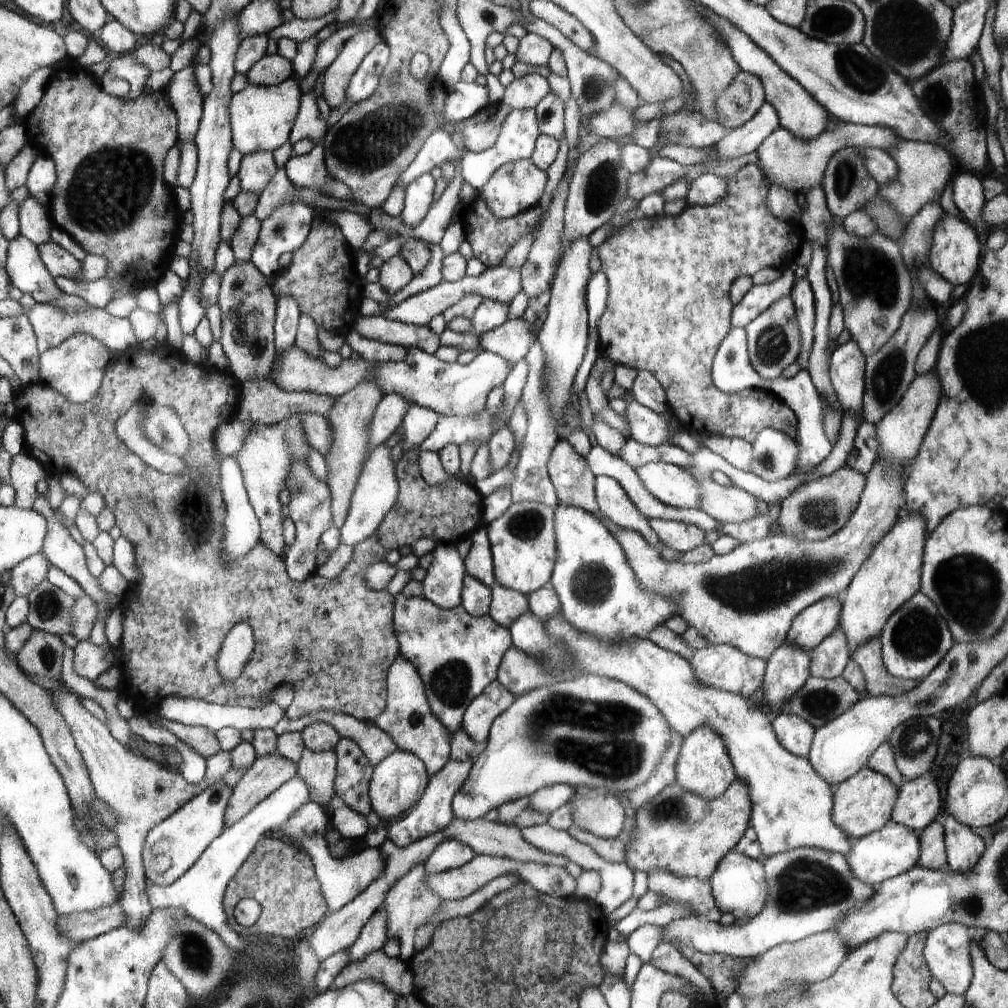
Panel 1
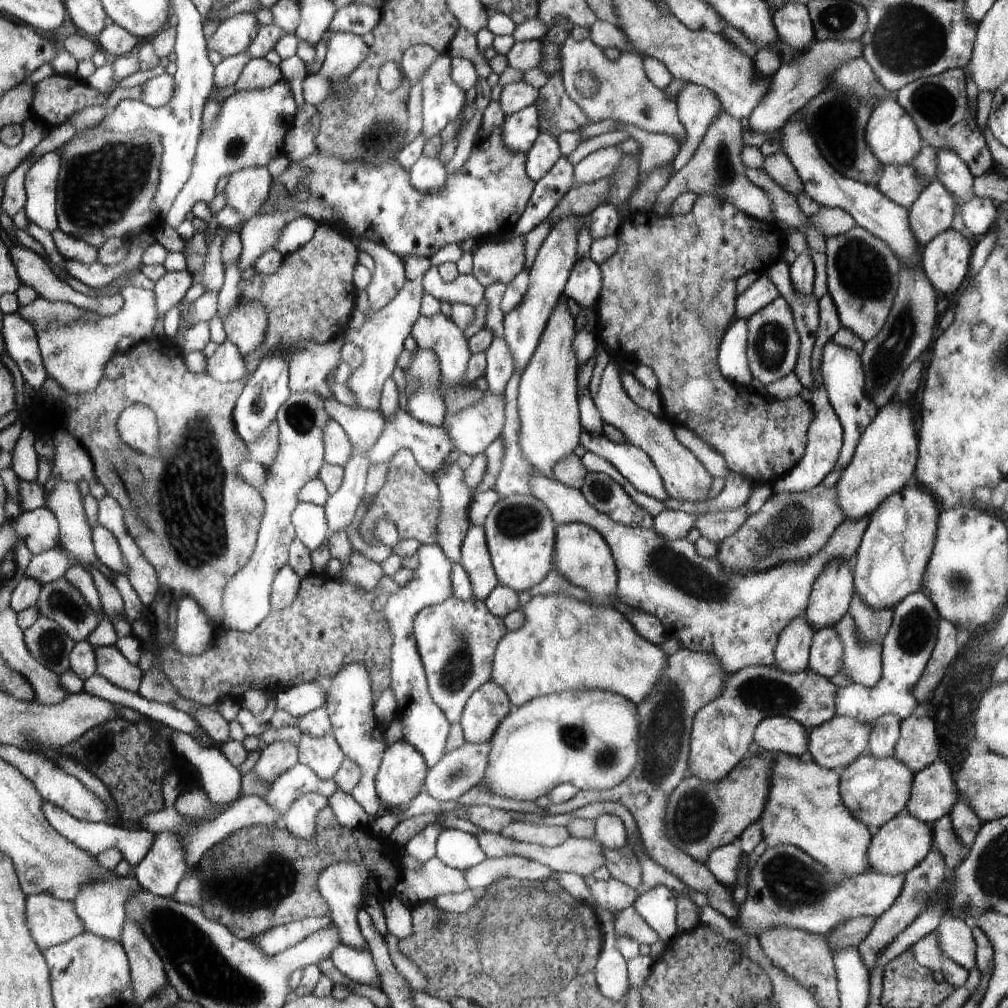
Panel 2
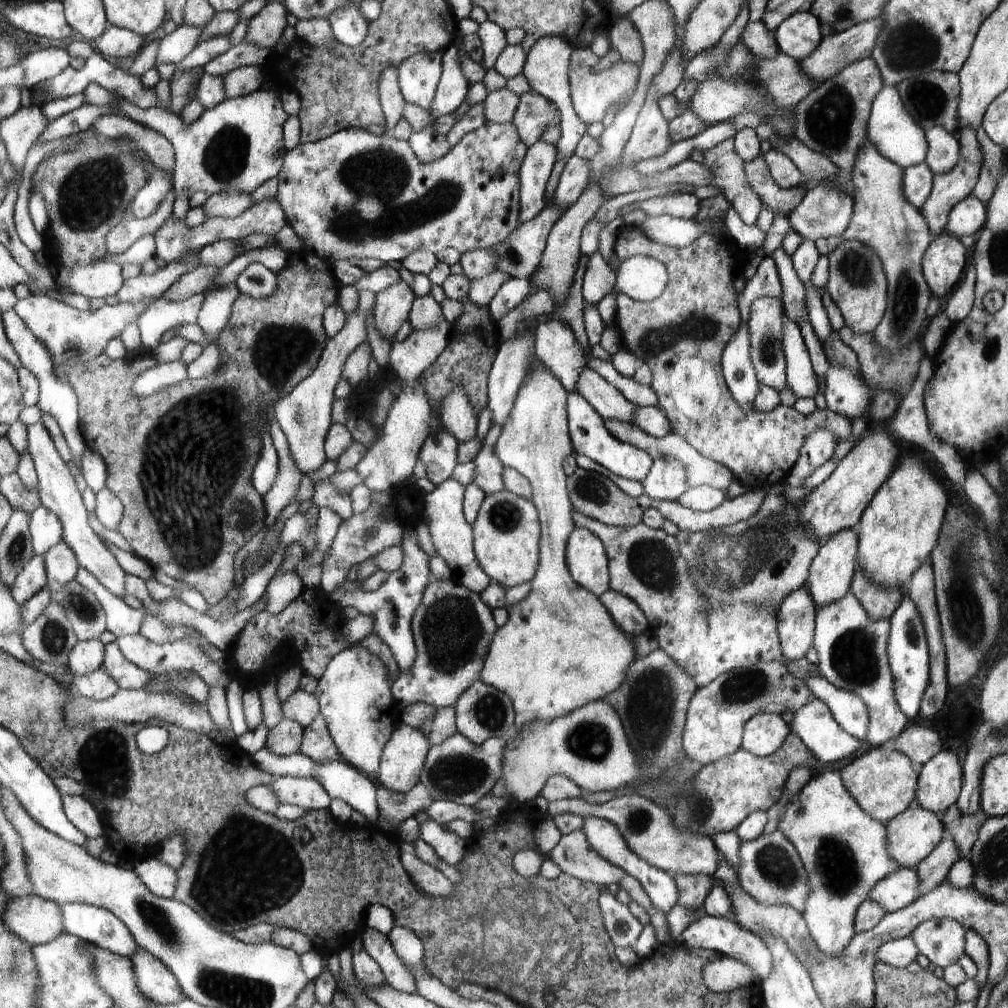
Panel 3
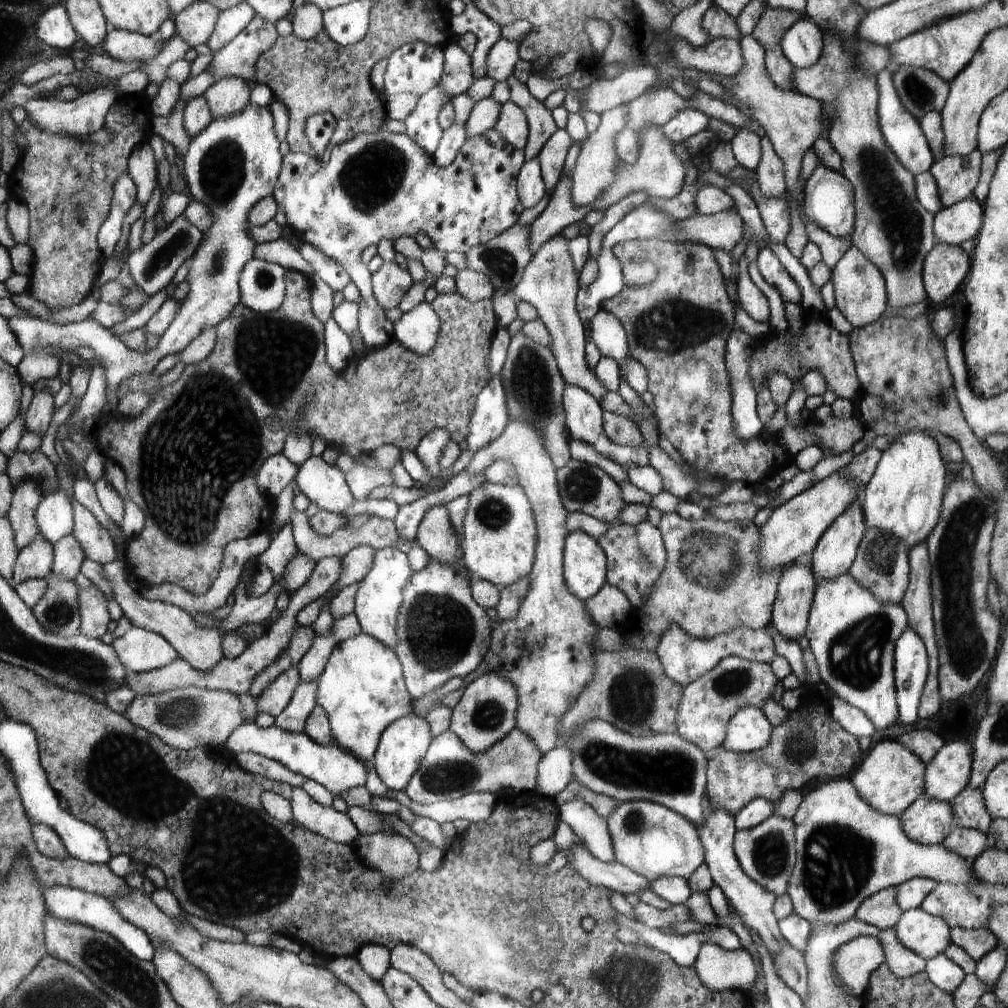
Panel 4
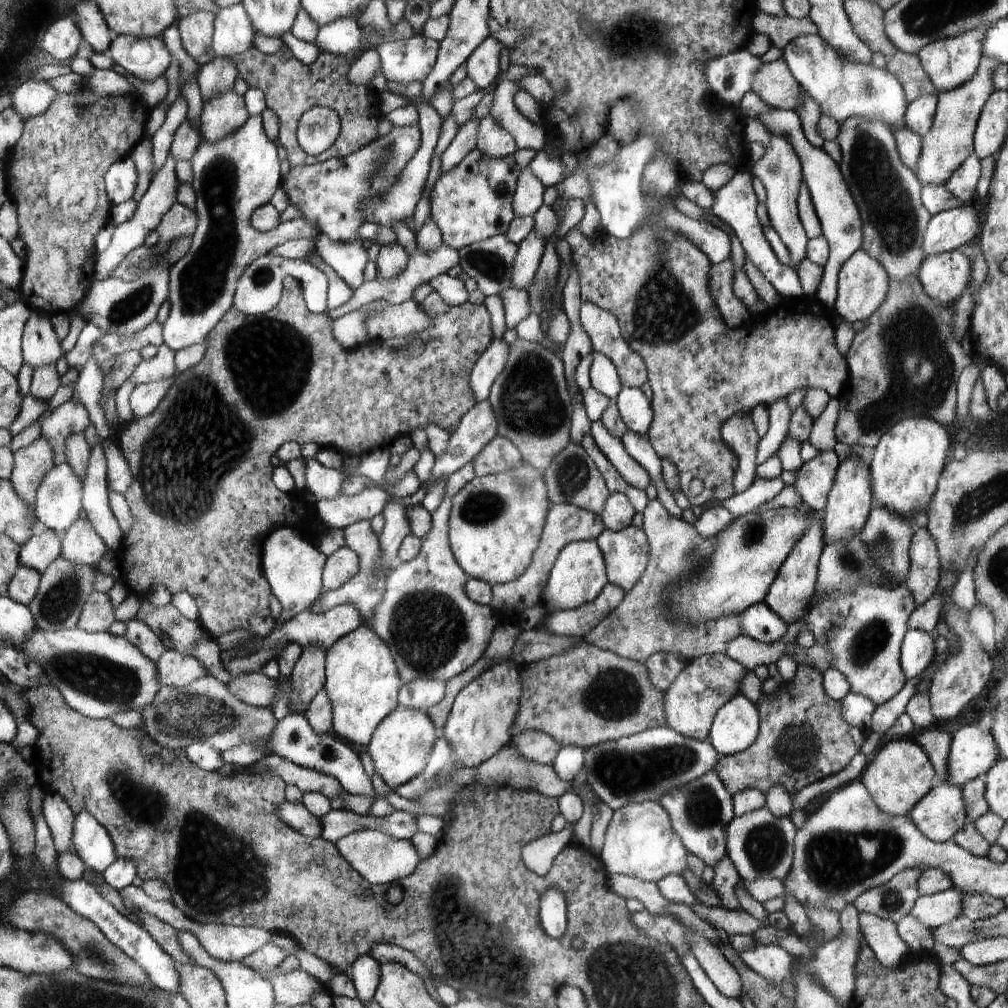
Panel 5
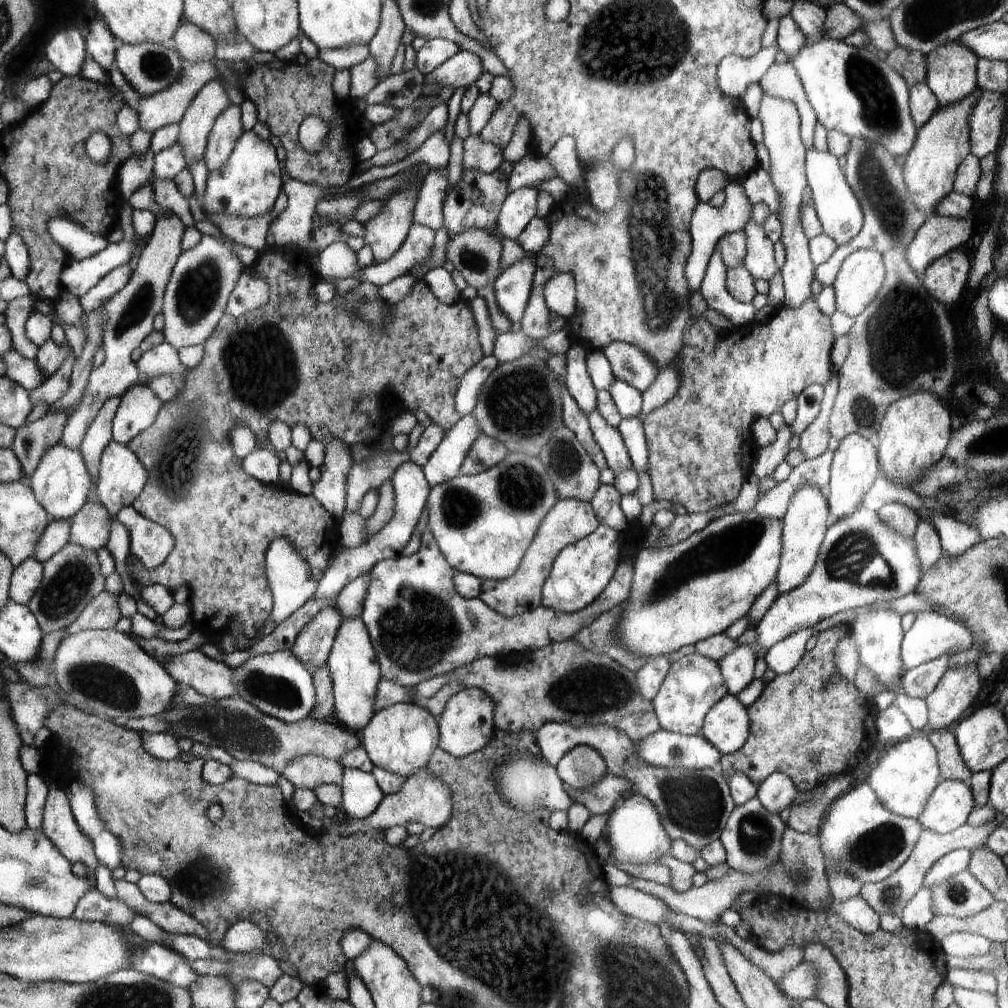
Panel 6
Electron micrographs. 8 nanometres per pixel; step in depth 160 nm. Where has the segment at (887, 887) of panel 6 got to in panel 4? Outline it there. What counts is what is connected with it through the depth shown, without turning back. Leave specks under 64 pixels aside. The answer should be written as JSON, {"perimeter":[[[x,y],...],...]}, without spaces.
{"perimeter":[[[890,887],[870,897],[857,911],[856,917],[865,924],[884,929],[897,925],[903,914],[898,903],[898,890]]]}

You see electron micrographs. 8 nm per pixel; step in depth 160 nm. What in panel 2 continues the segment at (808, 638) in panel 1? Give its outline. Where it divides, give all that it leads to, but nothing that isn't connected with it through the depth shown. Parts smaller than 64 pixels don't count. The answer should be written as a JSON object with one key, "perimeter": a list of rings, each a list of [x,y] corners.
{"perimeter":[[[835,559],[826,565],[804,612],[814,630],[834,627],[845,617],[856,596],[854,582],[852,562]]]}

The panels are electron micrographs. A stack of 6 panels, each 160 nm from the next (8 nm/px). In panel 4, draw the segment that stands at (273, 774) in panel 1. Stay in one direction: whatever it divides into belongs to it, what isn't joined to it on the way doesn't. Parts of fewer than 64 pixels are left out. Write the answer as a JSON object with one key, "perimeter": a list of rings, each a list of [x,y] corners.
{"perimeter":[[[318,678],[312,682],[300,680],[296,690],[292,692],[290,702],[275,717],[275,726],[287,732],[303,732],[310,714],[316,706],[316,692],[318,692]]]}

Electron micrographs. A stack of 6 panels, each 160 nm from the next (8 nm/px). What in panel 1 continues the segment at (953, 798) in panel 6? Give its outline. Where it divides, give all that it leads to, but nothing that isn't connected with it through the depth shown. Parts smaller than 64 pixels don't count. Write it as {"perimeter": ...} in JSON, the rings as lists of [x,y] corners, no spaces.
{"perimeter":[[[890,820],[880,830],[854,840],[846,860],[858,880],[876,888],[881,882],[906,873],[916,866],[920,860],[920,850],[921,842],[918,835],[908,827]]]}

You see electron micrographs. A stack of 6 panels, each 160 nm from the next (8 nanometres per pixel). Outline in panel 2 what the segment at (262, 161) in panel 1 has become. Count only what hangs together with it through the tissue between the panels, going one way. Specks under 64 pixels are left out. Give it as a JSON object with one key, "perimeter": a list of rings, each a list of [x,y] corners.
{"perimeter":[[[267,166],[238,170],[233,173],[224,190],[227,205],[237,210],[244,224],[261,210],[273,183],[273,176]]]}

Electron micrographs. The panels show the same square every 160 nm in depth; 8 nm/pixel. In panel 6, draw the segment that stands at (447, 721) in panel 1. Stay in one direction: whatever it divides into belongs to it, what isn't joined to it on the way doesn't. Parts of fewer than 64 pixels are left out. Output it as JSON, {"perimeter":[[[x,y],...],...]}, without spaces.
{"perimeter":[[[627,520],[627,527],[622,532],[622,543],[625,544],[625,548],[622,562],[617,566],[618,574],[613,574],[614,582],[610,582],[610,590],[606,590],[606,594],[602,594],[602,598],[598,598],[598,602],[594,602],[594,606],[588,605],[585,609],[575,613],[563,613],[540,605],[537,609],[513,616],[510,619],[505,615],[498,614],[498,611],[482,602],[478,597],[467,599],[457,593],[453,579],[456,571],[445,559],[445,555],[427,526],[421,534],[421,545],[416,553],[410,556],[381,560],[370,570],[371,581],[361,619],[366,625],[372,646],[376,651],[383,678],[405,687],[415,687],[431,678],[450,675],[458,667],[466,666],[474,662],[475,659],[508,657],[510,654],[522,654],[530,652],[530,650],[542,649],[550,643],[574,639],[579,630],[590,626],[601,614],[622,604],[629,595],[633,579],[634,554],[636,554],[638,546],[642,546],[646,534],[642,524],[640,524],[641,529],[635,526],[638,521]]]}

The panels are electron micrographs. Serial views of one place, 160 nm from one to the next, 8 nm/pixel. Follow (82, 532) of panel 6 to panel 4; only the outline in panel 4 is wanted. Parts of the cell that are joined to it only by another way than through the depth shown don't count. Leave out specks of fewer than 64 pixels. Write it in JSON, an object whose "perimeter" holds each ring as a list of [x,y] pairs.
{"perimeter":[[[73,533],[70,537],[64,538],[56,544],[56,560],[54,574],[58,578],[70,578],[77,580],[82,574],[82,564],[88,557],[84,546],[78,541]]]}

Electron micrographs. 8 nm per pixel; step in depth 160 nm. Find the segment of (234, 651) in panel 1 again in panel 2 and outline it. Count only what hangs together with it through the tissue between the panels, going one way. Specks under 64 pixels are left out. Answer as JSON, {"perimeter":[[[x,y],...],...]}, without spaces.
{"perimeter":[[[298,392],[290,393],[286,402],[280,407],[275,418],[279,428],[279,445],[275,459],[271,467],[264,465],[267,470],[267,480],[259,488],[261,497],[264,499],[265,508],[261,518],[260,535],[257,538],[256,548],[253,556],[226,584],[222,595],[221,622],[225,629],[239,630],[242,633],[250,633],[258,628],[262,619],[271,611],[271,584],[273,583],[276,571],[288,562],[288,547],[292,539],[296,536],[296,527],[291,521],[290,516],[296,504],[297,492],[308,482],[317,478],[320,467],[324,463],[323,453],[323,426],[329,416],[324,412],[323,400],[316,393]]]}

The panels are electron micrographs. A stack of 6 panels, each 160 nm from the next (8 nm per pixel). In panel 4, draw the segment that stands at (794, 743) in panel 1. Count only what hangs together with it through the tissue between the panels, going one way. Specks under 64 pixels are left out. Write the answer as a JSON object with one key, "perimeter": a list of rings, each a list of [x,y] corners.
{"perimeter":[[[744,706],[730,718],[726,739],[721,747],[736,753],[756,752],[770,745],[773,724],[760,707]]]}

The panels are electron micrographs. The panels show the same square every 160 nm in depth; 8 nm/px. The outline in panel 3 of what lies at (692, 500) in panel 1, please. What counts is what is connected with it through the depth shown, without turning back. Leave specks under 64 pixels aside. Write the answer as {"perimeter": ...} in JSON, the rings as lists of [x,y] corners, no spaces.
{"perimeter":[[[578,392],[569,393],[568,396],[568,415],[569,415],[569,433],[572,435],[574,454],[584,455],[586,458],[601,464],[604,468],[612,471],[616,476],[624,477],[631,481],[642,483],[651,471],[653,458],[641,448],[630,443],[619,441],[613,434],[607,430],[604,419],[598,414],[585,398]]]}

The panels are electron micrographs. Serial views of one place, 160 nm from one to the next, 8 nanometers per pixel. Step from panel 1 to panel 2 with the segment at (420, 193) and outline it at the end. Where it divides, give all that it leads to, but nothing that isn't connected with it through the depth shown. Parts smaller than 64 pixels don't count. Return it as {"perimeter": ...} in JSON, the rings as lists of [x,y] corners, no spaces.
{"perimeter":[[[439,154],[437,158],[426,158],[423,155],[414,163],[414,166],[409,172],[410,182],[416,191],[425,191],[426,194],[438,194],[447,188],[449,183],[449,176],[445,171],[439,160]]]}

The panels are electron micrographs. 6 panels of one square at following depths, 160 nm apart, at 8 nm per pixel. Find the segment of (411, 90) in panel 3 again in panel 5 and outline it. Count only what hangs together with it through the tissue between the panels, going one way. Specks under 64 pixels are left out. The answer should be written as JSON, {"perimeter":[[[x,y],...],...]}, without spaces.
{"perimeter":[[[422,33],[397,41],[381,41],[374,49],[381,60],[386,90],[388,82],[399,85],[425,82],[437,62],[440,46],[440,42],[426,38]]]}

